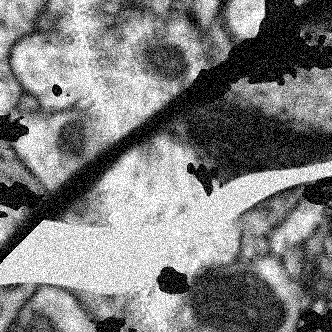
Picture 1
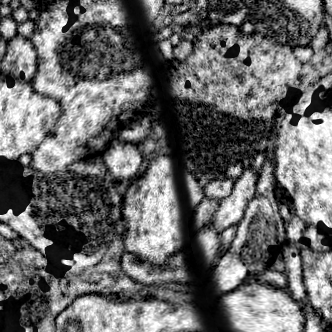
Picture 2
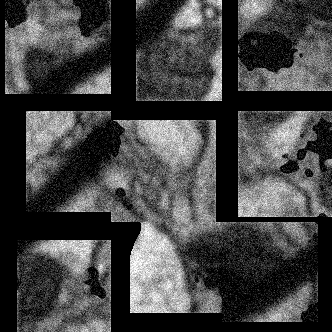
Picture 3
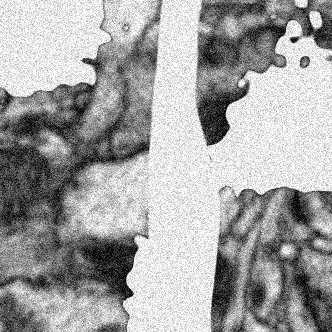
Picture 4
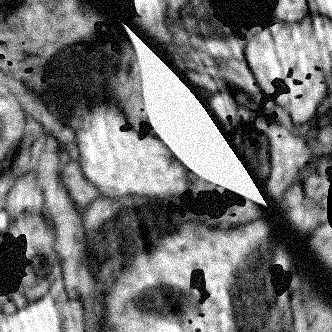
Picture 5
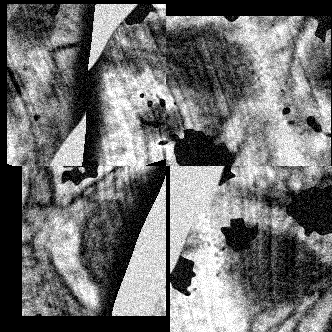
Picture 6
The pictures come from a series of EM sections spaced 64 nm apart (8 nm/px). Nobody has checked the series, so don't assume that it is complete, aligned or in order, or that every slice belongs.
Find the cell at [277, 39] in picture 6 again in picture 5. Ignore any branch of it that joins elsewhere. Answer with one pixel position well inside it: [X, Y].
[84, 193]

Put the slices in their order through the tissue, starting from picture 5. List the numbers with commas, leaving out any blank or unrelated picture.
5, 4, 6, 2, 3, 1

